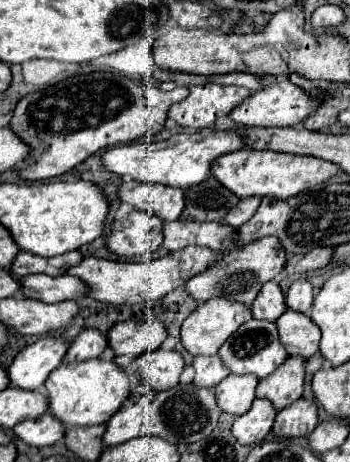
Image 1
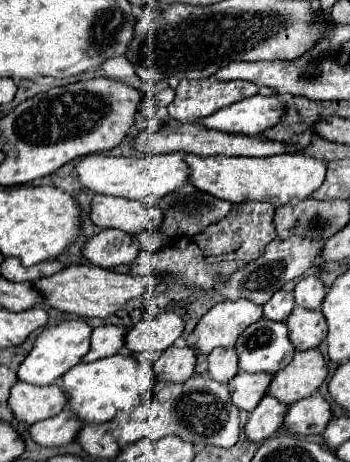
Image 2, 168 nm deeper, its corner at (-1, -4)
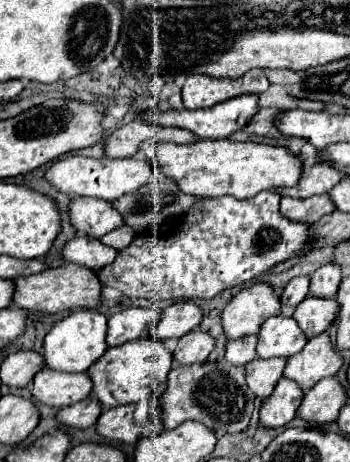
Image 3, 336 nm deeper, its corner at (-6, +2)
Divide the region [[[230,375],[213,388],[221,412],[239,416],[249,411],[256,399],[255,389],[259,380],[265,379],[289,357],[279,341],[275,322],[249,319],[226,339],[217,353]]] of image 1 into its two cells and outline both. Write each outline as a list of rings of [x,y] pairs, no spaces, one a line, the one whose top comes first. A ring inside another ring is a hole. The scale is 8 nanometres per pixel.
[[[249,319],[226,339],[217,353],[224,367],[234,375],[254,375],[258,380],[265,379],[289,357],[286,349],[279,341],[279,334],[275,322]]]
[[[230,374],[213,388],[221,412],[239,416],[249,411],[256,399],[259,380],[254,375]]]

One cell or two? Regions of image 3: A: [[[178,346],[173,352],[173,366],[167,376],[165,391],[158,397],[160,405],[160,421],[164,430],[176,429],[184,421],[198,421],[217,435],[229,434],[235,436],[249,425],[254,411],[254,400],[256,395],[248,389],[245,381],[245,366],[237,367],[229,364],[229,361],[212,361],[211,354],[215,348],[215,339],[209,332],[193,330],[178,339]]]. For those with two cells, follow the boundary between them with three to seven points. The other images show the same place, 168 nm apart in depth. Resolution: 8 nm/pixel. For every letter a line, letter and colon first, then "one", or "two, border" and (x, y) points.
A: two, border (209, 359), (189, 365), (174, 365)

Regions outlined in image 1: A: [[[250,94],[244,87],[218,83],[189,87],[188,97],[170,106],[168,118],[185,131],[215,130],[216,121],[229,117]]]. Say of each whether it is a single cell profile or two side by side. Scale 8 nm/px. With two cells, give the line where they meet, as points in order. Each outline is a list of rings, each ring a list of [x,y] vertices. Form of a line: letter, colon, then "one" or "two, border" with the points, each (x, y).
A: one

